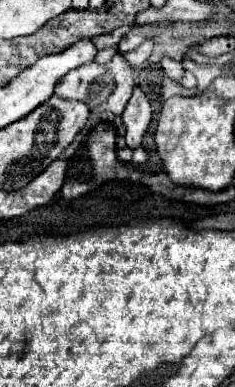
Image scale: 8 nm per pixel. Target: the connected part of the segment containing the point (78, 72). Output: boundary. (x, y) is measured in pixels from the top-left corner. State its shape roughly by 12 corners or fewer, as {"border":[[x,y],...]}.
{"border":[[86,63],[54,95],[120,115],[134,89],[130,63]]}

